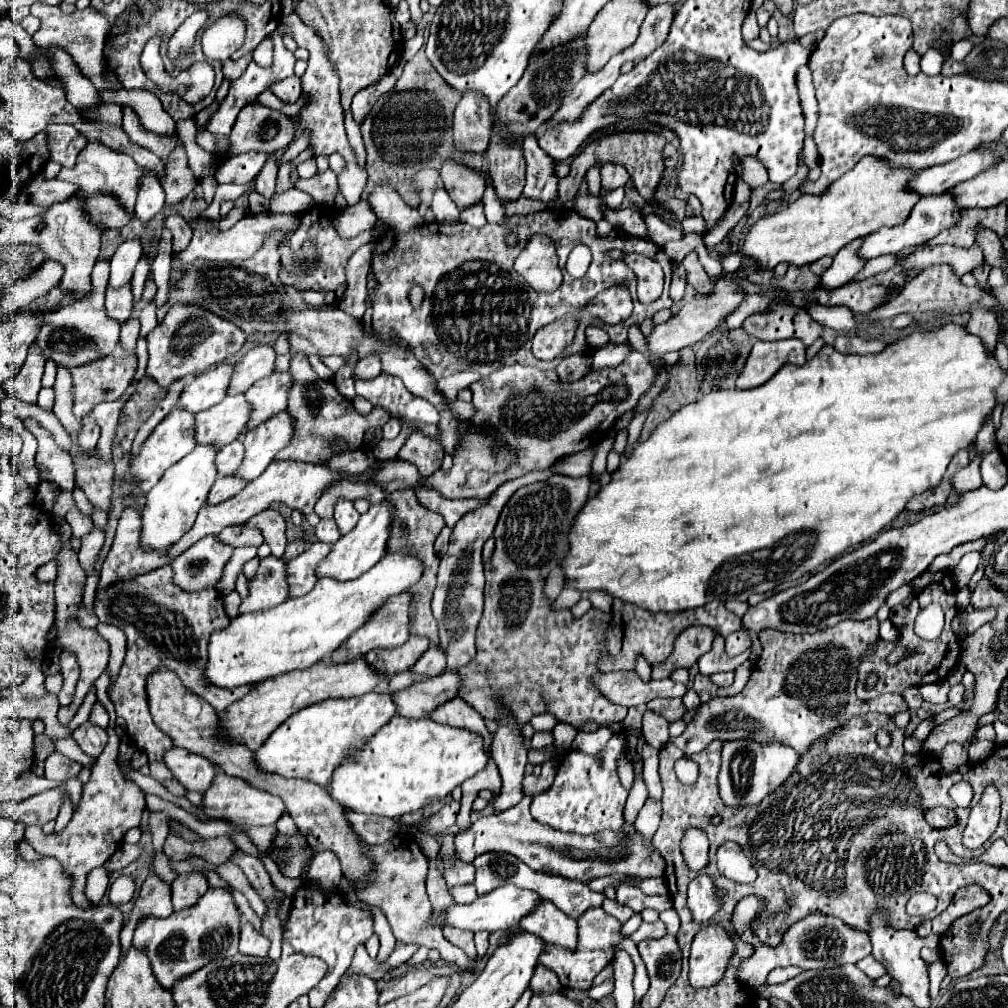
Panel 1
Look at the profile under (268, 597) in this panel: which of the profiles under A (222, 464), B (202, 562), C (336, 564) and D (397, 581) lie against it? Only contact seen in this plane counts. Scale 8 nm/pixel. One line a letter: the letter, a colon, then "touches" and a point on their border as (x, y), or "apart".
A: apart
B: apart
C: apart
D: touches (264, 608)

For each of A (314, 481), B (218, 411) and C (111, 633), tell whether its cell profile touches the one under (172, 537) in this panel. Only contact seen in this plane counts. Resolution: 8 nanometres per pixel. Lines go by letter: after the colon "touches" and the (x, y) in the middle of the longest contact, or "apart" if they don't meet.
A: touches (189, 530)
B: touches (208, 445)
C: apart

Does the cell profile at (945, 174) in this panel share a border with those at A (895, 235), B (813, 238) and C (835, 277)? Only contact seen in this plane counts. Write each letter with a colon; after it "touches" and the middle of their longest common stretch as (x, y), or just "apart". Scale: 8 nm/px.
A: touches (933, 194)
B: touches (907, 189)
C: apart

